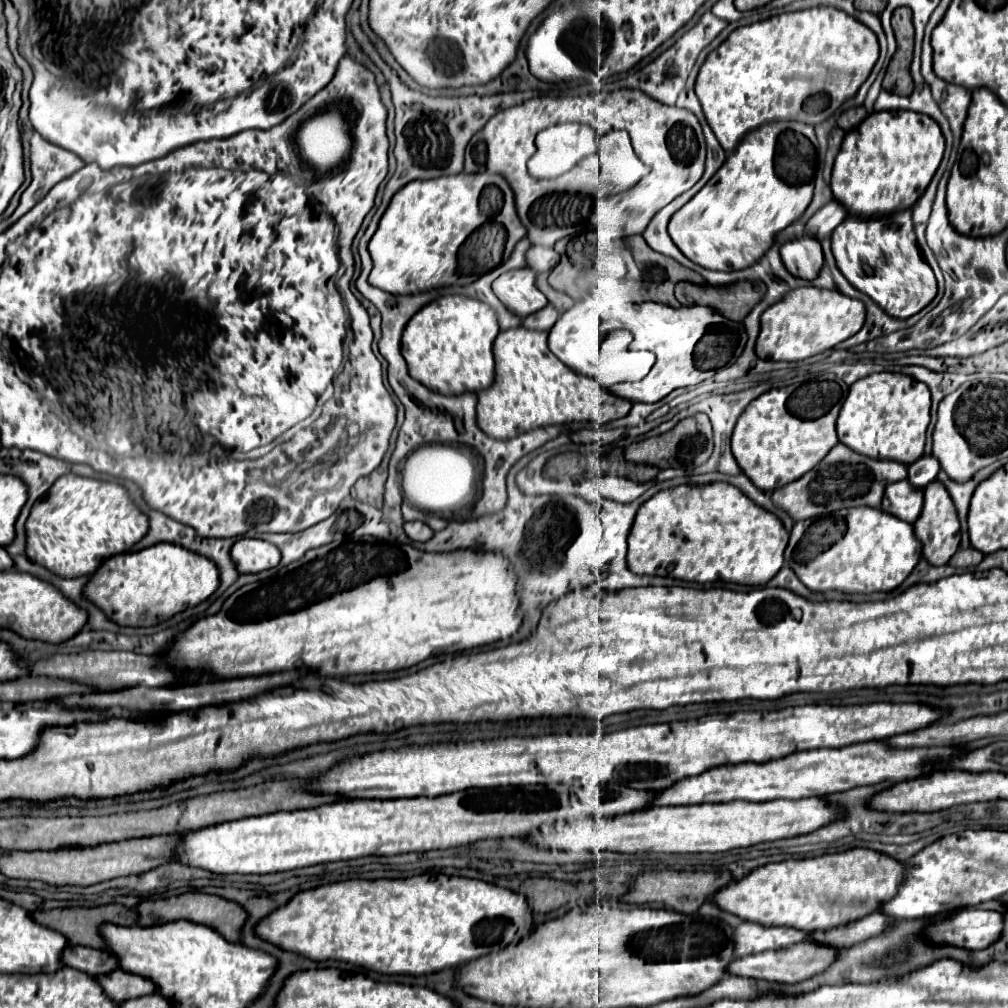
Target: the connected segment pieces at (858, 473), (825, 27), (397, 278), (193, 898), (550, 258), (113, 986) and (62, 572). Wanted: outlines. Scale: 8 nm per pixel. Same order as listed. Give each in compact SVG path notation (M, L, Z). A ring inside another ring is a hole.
M838 443L826 457L816 465L816 469L810 469L804 473L804 477L772 491L772 501L776 507L784 509L792 521L802 521L802 519L812 519L812 517L822 517L828 513L834 513L838 509L846 507L880 507L884 489L890 483L904 481L906 479L906 467L896 461L888 459L870 459L866 455L860 455L846 445Z
M812 7L794 13L782 13L754 25L732 31L720 47L716 47L700 67L696 77L696 97L700 99L704 117L726 153L736 149L740 139L758 125L772 121L802 121L818 125L832 117L836 109L856 95L858 87L868 79L878 61L878 39L852 15L834 7Z
M460 173L404 185L392 197L370 239L372 271L368 283L392 295L412 295L442 287L440 283L446 283L446 275L456 271L458 247L488 219L480 209L480 197L492 187L512 197L506 179L494 173Z
M190 891L190 893L182 893L178 897L168 897L168 899L158 899L158 901L144 899L136 905L136 911L138 911L138 925L142 925L142 927L186 919L186 921L192 921L192 923L212 927L226 941L232 941L232 943L236 943L240 939L240 927L246 921L246 913L240 905L236 905L228 899L222 899L222 897L216 897L216 895L204 895L204 893L198 893L198 891Z
M534 245L528 249L526 253L526 265L534 271L534 273L544 273L554 269L554 265L560 261L560 255L552 249L552 247L540 247Z
M114 969L106 975L100 975L100 977L96 977L96 981L104 989L104 993L116 1003L126 1001L126 999L134 999L134 997L142 997L142 995L156 991L148 979L142 979L138 975L130 975L122 969Z
M64 475L58 477L56 483L48 489L46 497L36 501L36 505L30 511L30 517L26 521L26 557L32 563L38 563L52 571L58 577L80 577L80 575L92 575L102 561L106 561L112 555L128 551L136 541L144 537L148 531L148 517L132 505L132 499L128 497L126 489L112 481L98 481L78 475Z

